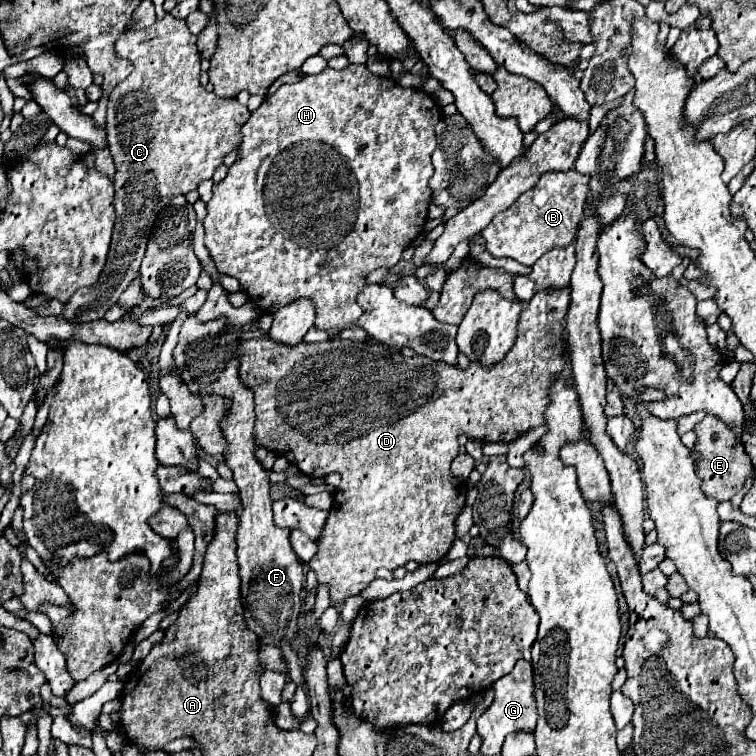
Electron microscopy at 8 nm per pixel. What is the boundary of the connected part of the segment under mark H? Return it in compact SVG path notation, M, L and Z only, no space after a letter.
M349 65L343 71L335 71L331 67L323 69L317 75L305 75L297 83L281 85L273 95L267 95L257 111L245 121L241 135L243 143L239 145L239 157L229 167L229 173L223 181L213 185L213 197L207 203L207 217L205 225L205 247L215 261L219 273L231 275L239 281L243 291L247 293L249 301L257 305L261 313L273 315L275 311L283 309L285 305L297 299L309 299L315 305L317 319L315 329L323 329L331 335L351 327L361 317L363 309L357 305L357 295L367 285L367 275L377 267L393 269L401 259L401 253L421 235L423 225L427 221L427 207L431 203L431 189L427 181L433 175L431 153L437 145L435 141L435 125L441 119L441 107L433 95L415 89L415 87L401 87L391 77L377 77L367 71L365 65Z

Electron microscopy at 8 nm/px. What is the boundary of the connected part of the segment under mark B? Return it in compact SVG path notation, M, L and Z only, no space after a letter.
M575 169L543 175L537 185L525 191L509 209L497 213L481 233L485 249L493 257L511 257L523 265L533 265L553 247L569 245L575 239L575 225L583 219L589 197L589 175Z

